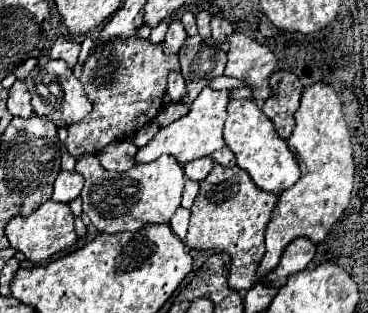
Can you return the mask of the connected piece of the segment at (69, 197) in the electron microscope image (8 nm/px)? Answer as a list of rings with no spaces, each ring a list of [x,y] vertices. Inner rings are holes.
[[[60,172],[54,182],[54,202],[72,202],[76,196],[80,196],[80,190],[84,186],[84,178],[78,172]]]

